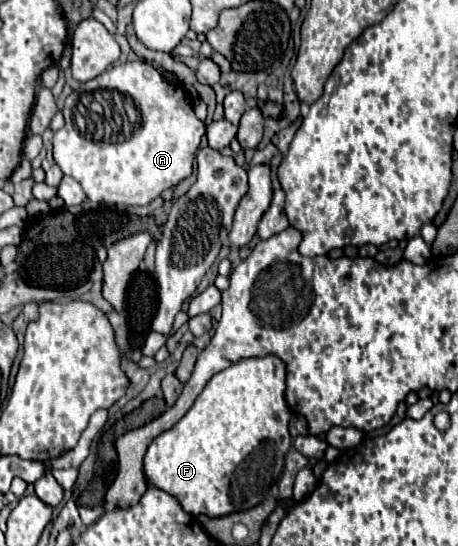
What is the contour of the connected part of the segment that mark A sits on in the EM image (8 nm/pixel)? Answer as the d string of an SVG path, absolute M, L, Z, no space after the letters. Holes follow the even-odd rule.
M136 60L136 62L126 62L126 64L118 64L118 66L112 66L108 68L104 74L100 74L98 78L86 82L80 86L80 90L72 92L66 102L64 102L64 128L62 130L56 130L54 132L54 138L52 138L52 144L54 144L54 162L60 166L60 170L66 174L66 176L72 176L76 182L80 182L84 194L92 200L92 202L106 202L106 204L112 204L112 206L118 206L118 204L126 204L126 206L146 206L148 202L152 202L154 198L158 198L166 188L174 188L180 180L188 178L192 174L192 164L194 164L194 156L196 156L196 150L198 150L198 144L200 144L200 138L206 134L206 128L204 124L194 116L194 110L192 110L192 100L188 98L186 90L178 84L178 82L168 82L154 66L150 66L148 62L144 60ZM78 114L86 116L86 122L88 118L94 122L98 116L100 116L100 126L94 126L94 132L90 132L86 128L86 122L82 122L82 126L76 126L78 122Z

